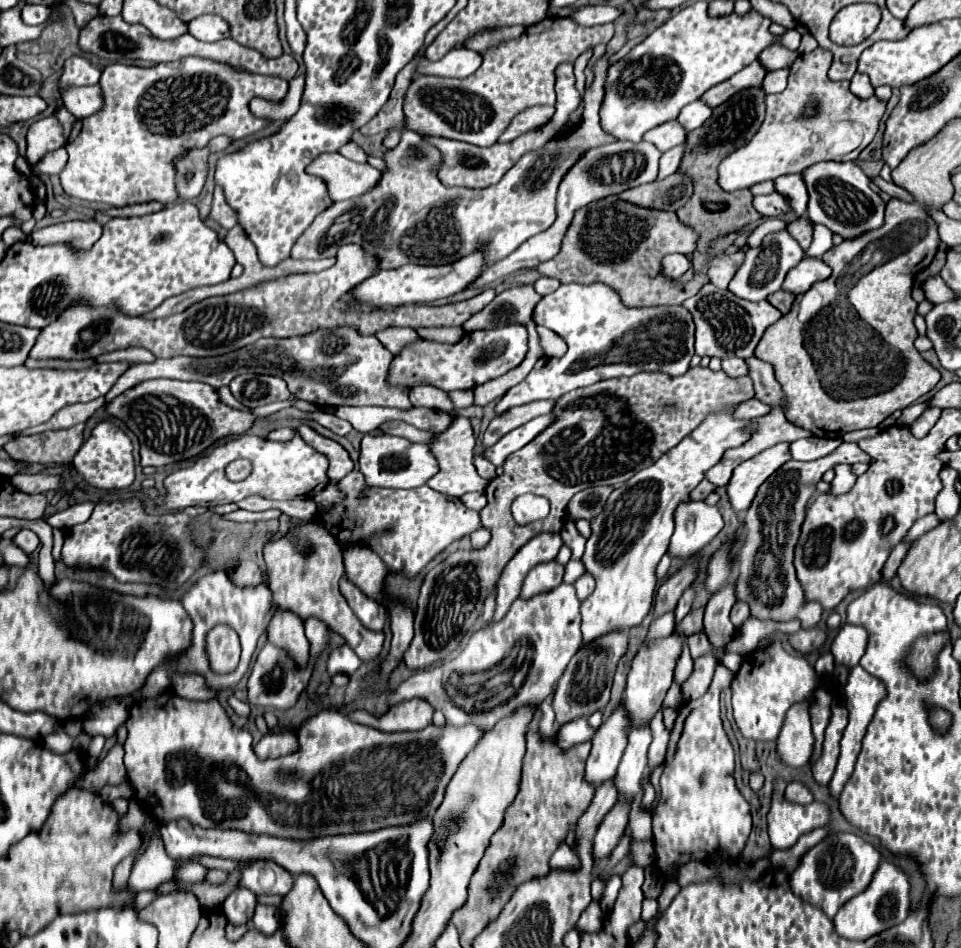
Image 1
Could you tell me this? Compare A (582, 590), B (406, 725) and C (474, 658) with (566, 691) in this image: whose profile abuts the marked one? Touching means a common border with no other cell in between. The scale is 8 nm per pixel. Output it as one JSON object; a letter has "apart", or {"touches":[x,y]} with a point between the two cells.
{"A":"apart","B":"apart","C":{"touches":[564,669]}}

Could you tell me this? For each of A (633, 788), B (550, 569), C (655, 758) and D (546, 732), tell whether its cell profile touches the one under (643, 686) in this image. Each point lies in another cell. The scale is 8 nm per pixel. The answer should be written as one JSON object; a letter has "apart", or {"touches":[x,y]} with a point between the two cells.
{"A":{"touches":[639,723]},"B":"apart","C":{"touches":[654,714]},"D":"apart"}

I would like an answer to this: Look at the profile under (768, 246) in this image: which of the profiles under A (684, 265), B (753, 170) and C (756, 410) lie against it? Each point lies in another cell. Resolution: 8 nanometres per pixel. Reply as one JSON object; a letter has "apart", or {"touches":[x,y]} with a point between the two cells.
{"A":"apart","B":"apart","C":"apart"}

